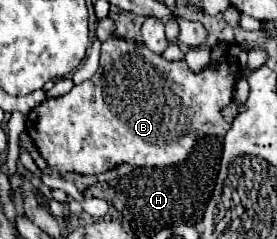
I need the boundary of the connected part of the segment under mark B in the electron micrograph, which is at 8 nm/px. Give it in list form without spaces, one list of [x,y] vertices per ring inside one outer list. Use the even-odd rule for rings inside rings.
[[[111,37],[101,47],[101,67],[95,73],[95,77],[91,81],[83,81],[81,85],[75,85],[63,97],[43,101],[37,109],[33,109],[27,115],[25,129],[33,139],[35,147],[47,159],[49,167],[61,175],[63,173],[97,175],[123,163],[129,163],[133,167],[175,165],[185,161],[185,157],[189,155],[191,147],[195,145],[199,127],[206,135],[224,136],[227,133],[229,123],[225,123],[221,109],[233,101],[239,73],[241,73],[239,65],[235,65],[235,61],[231,59],[225,59],[221,65],[217,63],[207,65],[199,73],[193,73],[183,59],[165,61],[161,55],[149,51],[143,43]]]

